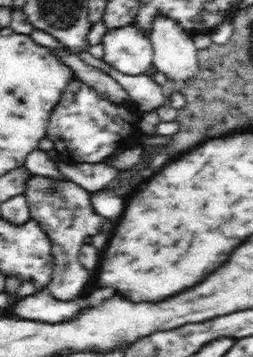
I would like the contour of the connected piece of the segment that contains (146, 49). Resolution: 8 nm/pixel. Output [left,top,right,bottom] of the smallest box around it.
[103,24,154,75]

